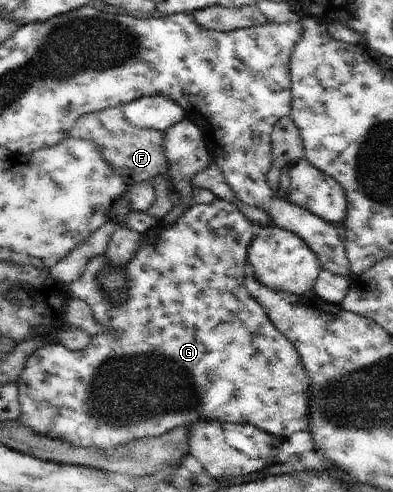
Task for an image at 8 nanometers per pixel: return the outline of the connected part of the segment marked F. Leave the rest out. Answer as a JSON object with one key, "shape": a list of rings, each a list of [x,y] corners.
{"shape":[[[123,105],[108,107],[81,116],[76,124],[73,124],[69,136],[94,141],[102,158],[128,185],[142,181],[152,182],[157,174],[168,174],[169,166],[163,149],[163,131],[141,129],[130,124],[125,117],[123,107]]]}

